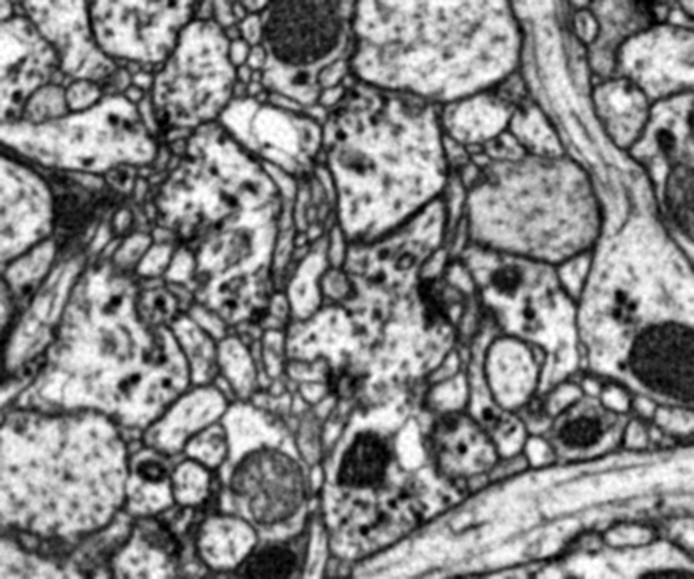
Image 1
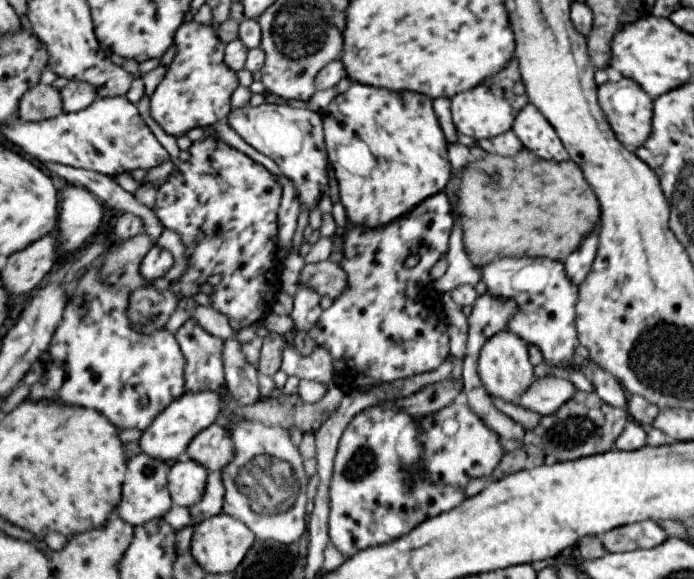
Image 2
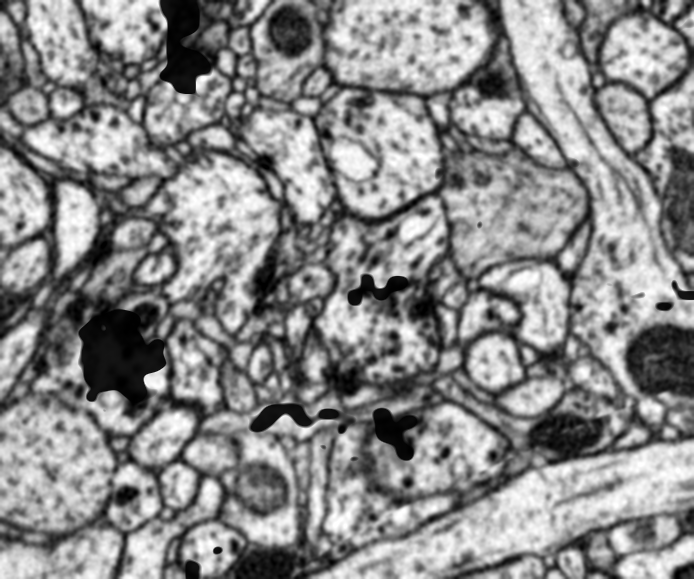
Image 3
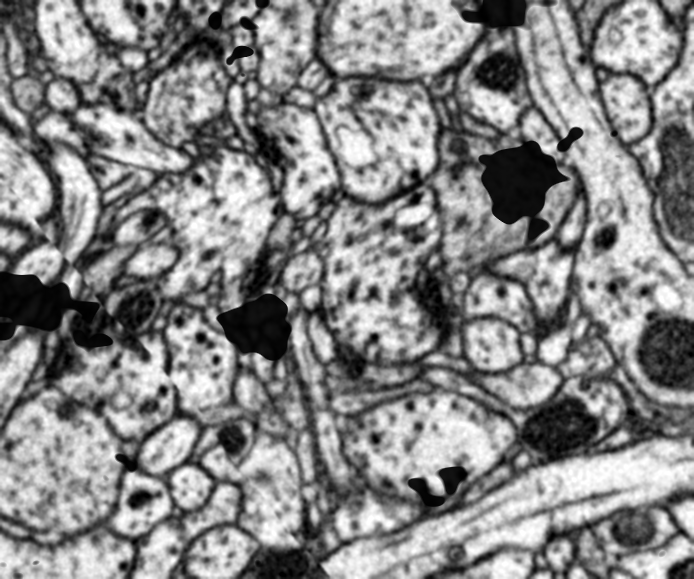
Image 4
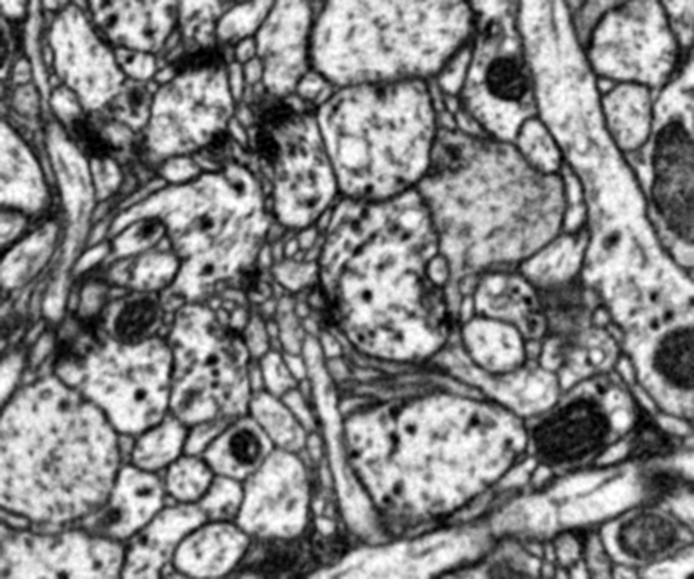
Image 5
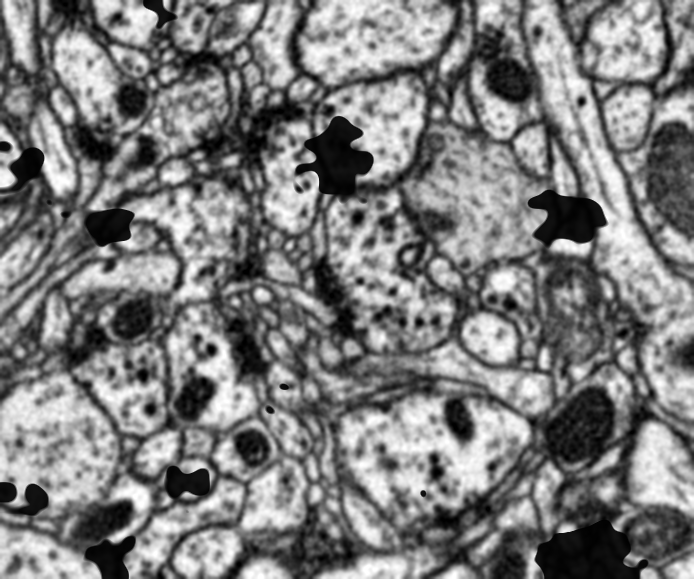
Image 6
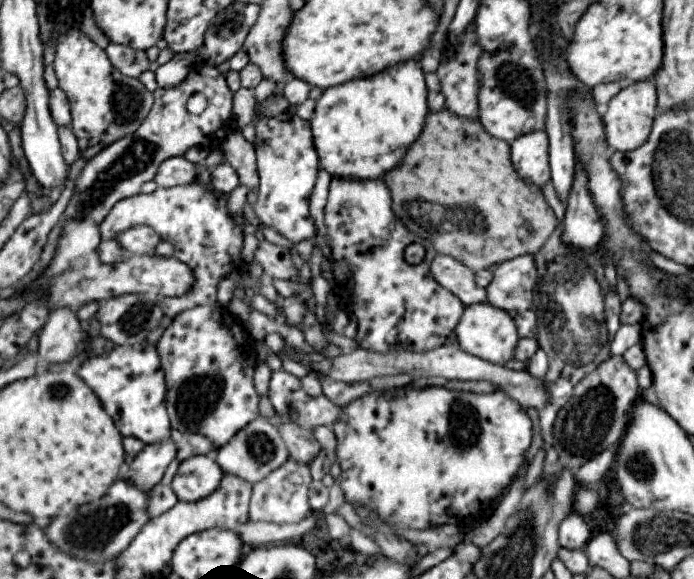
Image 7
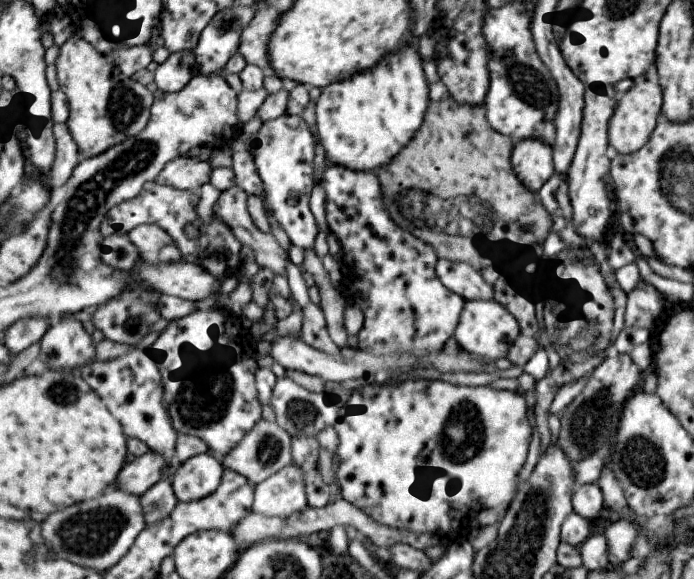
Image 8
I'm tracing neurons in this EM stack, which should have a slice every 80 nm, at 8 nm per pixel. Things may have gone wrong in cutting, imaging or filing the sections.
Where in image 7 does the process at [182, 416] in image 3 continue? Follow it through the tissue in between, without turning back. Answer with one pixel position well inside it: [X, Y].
[148, 469]

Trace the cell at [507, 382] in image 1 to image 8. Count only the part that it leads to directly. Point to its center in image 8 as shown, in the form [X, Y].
[487, 329]

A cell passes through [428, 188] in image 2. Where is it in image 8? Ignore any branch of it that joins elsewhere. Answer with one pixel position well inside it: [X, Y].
[362, 124]

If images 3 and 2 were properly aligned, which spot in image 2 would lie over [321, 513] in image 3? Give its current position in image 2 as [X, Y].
[327, 509]

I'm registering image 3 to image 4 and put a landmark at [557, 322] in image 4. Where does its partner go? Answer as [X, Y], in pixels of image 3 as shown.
[556, 333]

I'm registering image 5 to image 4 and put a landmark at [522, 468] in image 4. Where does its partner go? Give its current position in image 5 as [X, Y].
[527, 475]

